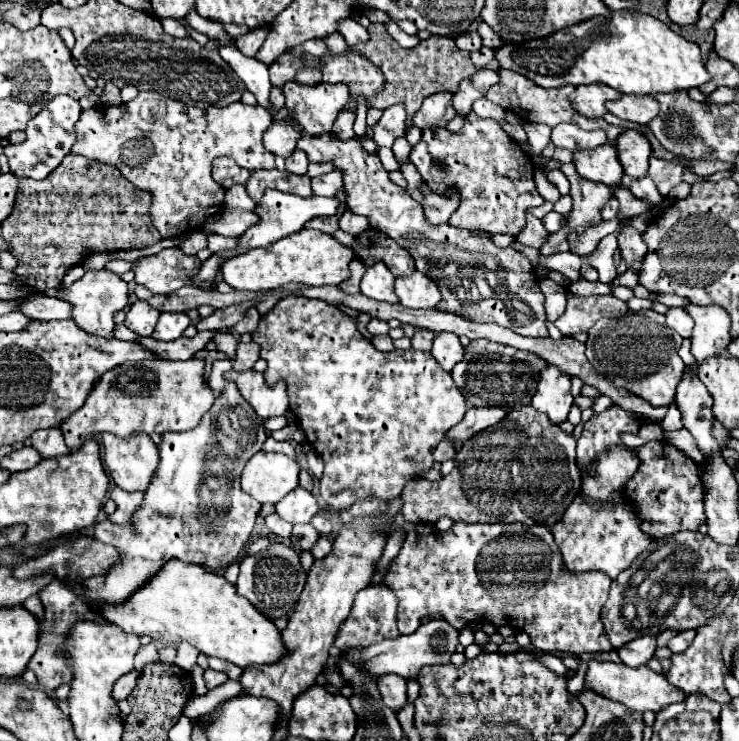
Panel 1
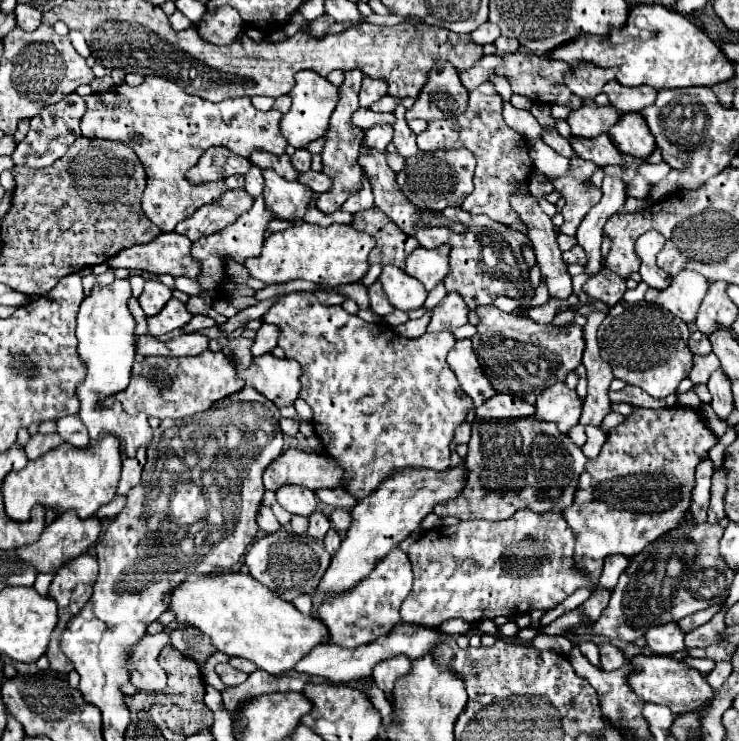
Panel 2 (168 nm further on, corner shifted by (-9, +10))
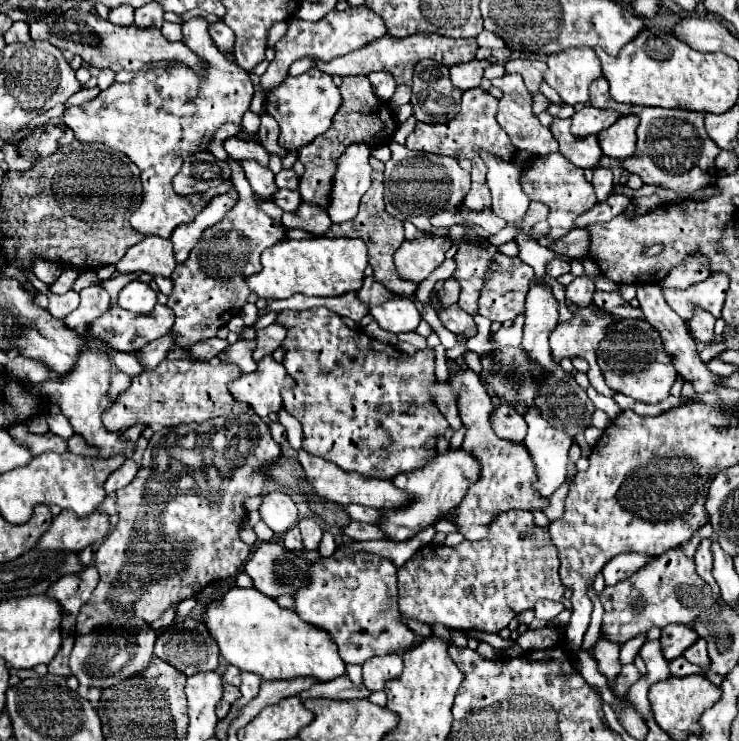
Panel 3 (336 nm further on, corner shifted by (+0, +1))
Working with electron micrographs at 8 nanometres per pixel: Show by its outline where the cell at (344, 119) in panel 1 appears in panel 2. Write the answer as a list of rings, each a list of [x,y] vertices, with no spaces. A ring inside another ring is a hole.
[[[364,77],[360,89],[360,107],[370,107],[374,101],[386,95],[386,81]]]

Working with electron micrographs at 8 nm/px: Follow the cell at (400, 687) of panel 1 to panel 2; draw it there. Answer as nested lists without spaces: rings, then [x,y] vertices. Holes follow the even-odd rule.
[[[392,657],[392,659],[386,659],[380,665],[376,665],[372,671],[372,677],[384,693],[392,693],[396,681],[400,677],[406,677],[410,673],[410,669],[412,669],[412,663],[408,657]]]

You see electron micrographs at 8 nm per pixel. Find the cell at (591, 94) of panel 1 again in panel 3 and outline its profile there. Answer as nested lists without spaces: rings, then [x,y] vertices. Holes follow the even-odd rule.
[[[577,48],[547,56],[545,82],[561,96],[565,104],[579,104],[589,100],[589,86],[601,78],[601,64],[595,50]]]

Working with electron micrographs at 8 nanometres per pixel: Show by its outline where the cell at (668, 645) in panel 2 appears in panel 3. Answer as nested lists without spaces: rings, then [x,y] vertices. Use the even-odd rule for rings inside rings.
[[[669,624],[663,628],[661,634],[661,646],[663,646],[663,654],[667,660],[679,658],[689,646],[693,646],[693,642],[697,642],[697,632],[691,626],[685,624]]]

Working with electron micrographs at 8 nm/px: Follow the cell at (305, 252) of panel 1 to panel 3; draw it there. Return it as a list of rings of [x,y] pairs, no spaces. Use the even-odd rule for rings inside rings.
[[[315,238],[315,240],[287,240],[261,254],[263,270],[247,278],[249,288],[265,298],[289,298],[293,294],[305,296],[341,296],[363,286],[363,270],[367,268],[367,246],[361,238]]]

